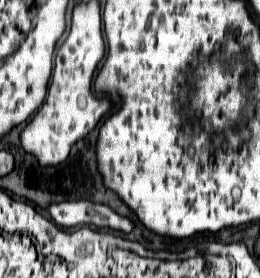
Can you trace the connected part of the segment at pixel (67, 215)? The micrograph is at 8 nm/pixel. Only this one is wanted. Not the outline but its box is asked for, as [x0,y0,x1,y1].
[49,200,133,234]

